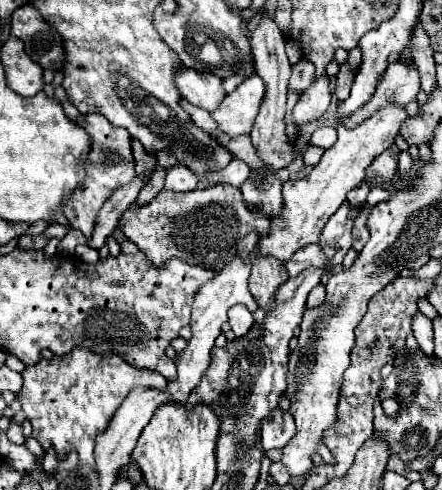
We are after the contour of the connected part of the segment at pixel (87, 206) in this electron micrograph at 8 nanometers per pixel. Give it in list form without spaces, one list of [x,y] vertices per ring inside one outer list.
[[[99,113],[87,115],[83,129],[89,133],[89,137],[93,141],[93,149],[89,153],[89,165],[85,167],[87,179],[85,179],[85,183],[81,183],[79,191],[73,193],[73,199],[65,201],[65,217],[69,219],[71,227],[79,229],[87,239],[91,239],[99,209],[109,199],[109,195],[113,195],[113,191],[117,187],[127,185],[135,179],[135,169],[133,169],[133,155],[131,155],[131,135],[127,133],[127,129],[113,127]]]

